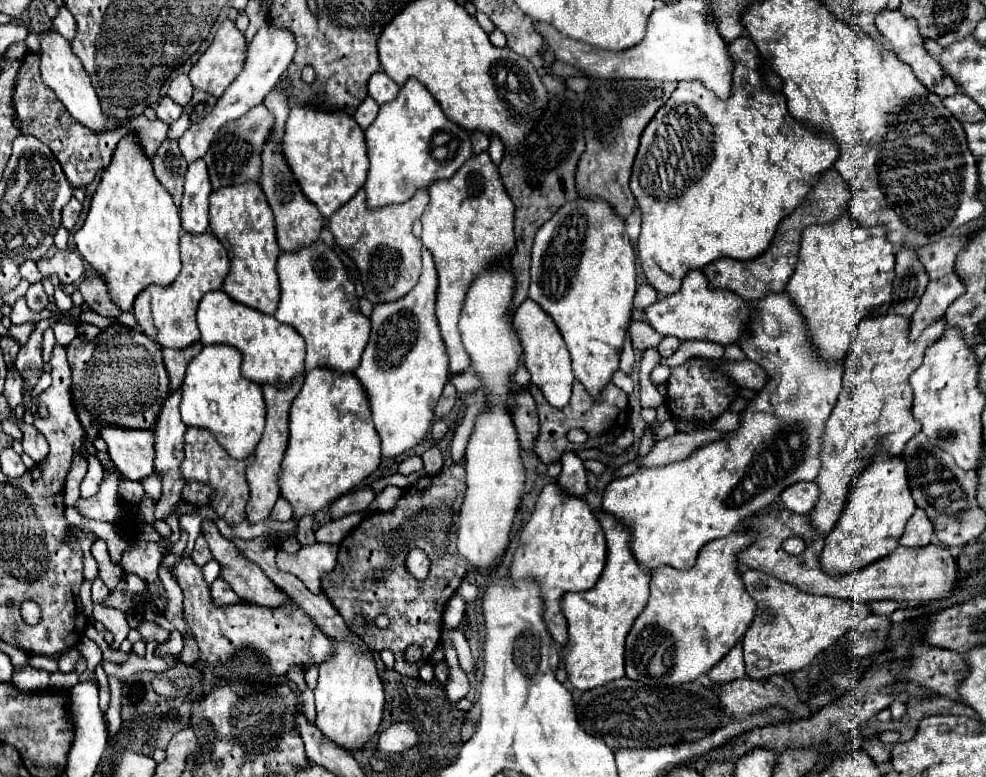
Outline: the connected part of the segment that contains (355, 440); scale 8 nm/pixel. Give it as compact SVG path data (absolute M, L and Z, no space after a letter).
M315 367L305 375L303 389L289 413L289 445L281 463L281 497L293 505L293 519L317 513L321 507L357 487L381 461L381 445L373 429L365 387L353 373Z

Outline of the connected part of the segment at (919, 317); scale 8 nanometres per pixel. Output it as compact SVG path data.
M957 273L929 281L919 307L911 317L911 335L909 337L917 339L921 335L921 331L927 325L931 325L931 321L941 319L945 315L947 307L951 305L951 301L955 301L957 295L961 295L963 291L965 291L965 283L961 281L961 277Z

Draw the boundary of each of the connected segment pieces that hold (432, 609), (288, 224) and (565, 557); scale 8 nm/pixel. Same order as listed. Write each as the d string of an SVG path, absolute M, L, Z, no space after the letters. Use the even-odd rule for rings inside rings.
M437 473L433 477L419 479L411 489L419 493L405 493L393 511L373 513L363 519L359 529L353 529L339 543L337 567L321 577L323 591L333 601L349 629L361 635L361 615L369 623L371 633L363 633L361 639L369 649L389 649L395 655L395 671L407 677L417 677L419 665L427 663L431 651L441 639L441 619L447 599L457 591L465 573L473 569L455 547L457 539L457 513L465 497L465 481L451 479L451 473ZM411 547L431 551L431 573L425 581L417 581L405 569L405 555ZM361 567L373 567L361 573ZM379 615L389 617L389 627L379 629L373 619ZM409 645L419 645L423 657L417 663L407 663L403 653Z
M271 131L263 153L261 153L261 187L267 195L267 201L275 215L275 227L277 227L277 241L283 251L297 251L305 245L311 245L315 239L319 239L319 231L325 223L323 215L317 211L315 203L311 203L303 193L301 187L283 155L283 141L275 139L275 133Z
M557 481L547 483L543 487L543 491L539 493L539 499L537 499L537 505L531 513L531 519L527 521L527 525L523 527L523 531L519 535L519 547L517 547L513 563L511 563L511 577L515 577L515 579L535 577L539 581L543 603L547 605L543 617L545 617L547 629L549 629L551 637L555 639L555 643L559 643L559 645L567 643L567 621L561 611L561 597L567 591L591 589L597 583L597 579L603 571L603 565L605 565L605 535L603 535L603 529L601 529L597 517L591 513L587 501L565 493Z

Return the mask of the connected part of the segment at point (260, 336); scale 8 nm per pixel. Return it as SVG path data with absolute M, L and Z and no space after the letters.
M223 289L205 293L197 309L197 325L201 331L203 345L223 343L237 347L243 353L245 377L251 381L285 385L293 377L303 373L303 361L305 361L303 337L293 327L279 323L273 315L265 315L257 309L233 301Z

